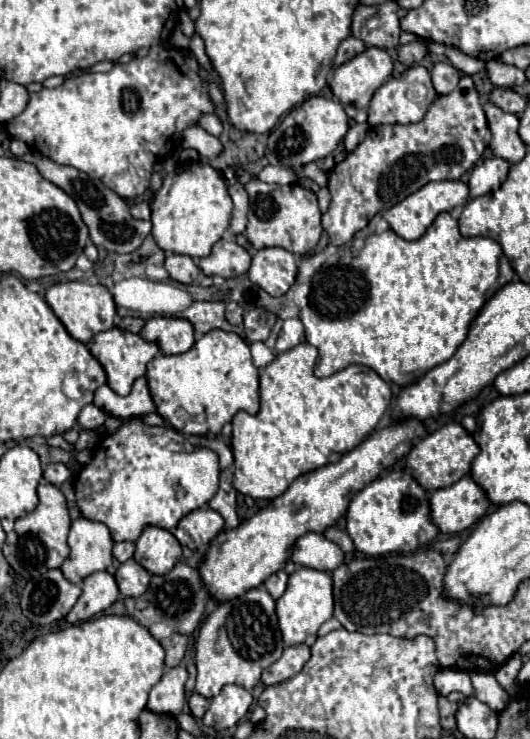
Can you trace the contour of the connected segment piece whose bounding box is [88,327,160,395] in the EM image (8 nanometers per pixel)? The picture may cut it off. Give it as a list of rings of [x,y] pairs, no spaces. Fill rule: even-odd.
[[[110,329],[110,331],[102,331],[98,335],[94,335],[88,343],[90,353],[100,361],[100,365],[104,367],[106,375],[108,375],[108,385],[112,391],[116,391],[118,395],[128,395],[130,387],[134,385],[134,381],[138,377],[146,375],[146,365],[150,359],[154,359],[156,355],[160,355],[160,347],[156,343],[150,343],[146,339],[142,339],[136,333],[124,331],[124,329]]]

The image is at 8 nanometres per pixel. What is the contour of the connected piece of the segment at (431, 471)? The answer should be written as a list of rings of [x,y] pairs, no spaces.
[[[446,421],[440,429],[432,431],[424,439],[420,439],[406,457],[406,471],[414,475],[414,479],[428,491],[442,489],[454,485],[458,479],[470,473],[470,465],[474,457],[480,453],[480,447],[472,439],[472,435],[456,421]]]

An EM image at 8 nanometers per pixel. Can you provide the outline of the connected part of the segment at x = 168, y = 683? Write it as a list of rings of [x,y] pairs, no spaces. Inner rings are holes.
[[[184,665],[166,669],[162,679],[152,687],[146,707],[154,713],[178,715],[186,703],[186,679],[188,671]]]

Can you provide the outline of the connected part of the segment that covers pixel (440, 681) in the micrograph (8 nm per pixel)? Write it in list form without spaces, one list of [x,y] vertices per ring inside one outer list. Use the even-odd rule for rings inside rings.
[[[454,667],[440,669],[434,677],[434,687],[438,689],[440,695],[448,695],[452,691],[458,691],[464,697],[474,697],[474,687],[472,687],[470,675],[462,669],[454,669]]]

